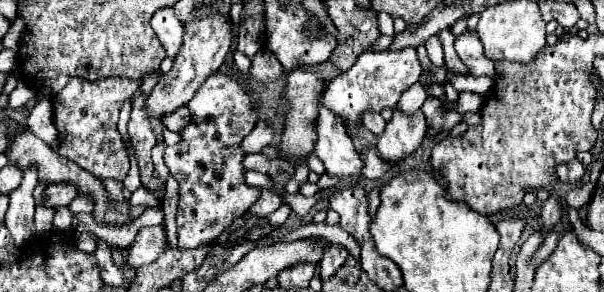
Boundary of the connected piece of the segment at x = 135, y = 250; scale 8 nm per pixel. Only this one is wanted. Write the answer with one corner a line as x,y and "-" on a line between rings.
156,225
156,227
142,227
136,235
136,239
132,241
130,245
130,251
128,251
128,267
142,267
142,265
148,265
152,261
156,261
156,257
160,257
164,251
164,245
166,245
166,233
164,233
164,227
162,225

